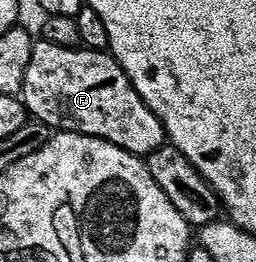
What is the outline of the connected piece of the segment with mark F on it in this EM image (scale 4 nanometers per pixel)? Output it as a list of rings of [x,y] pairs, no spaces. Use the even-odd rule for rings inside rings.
[[[66,45],[66,55],[74,55],[74,71],[66,71],[66,59],[54,55],[54,129],[100,137],[118,147],[118,127],[122,127],[126,135],[134,135],[130,143],[138,143],[138,147],[126,151],[139,157],[148,156],[163,146],[162,122],[144,105],[136,89],[131,89],[130,95],[118,91],[118,70],[122,66],[113,55],[81,45]],[[110,67],[114,67],[114,71],[110,71]],[[70,75],[74,75],[74,79],[70,79]]]

